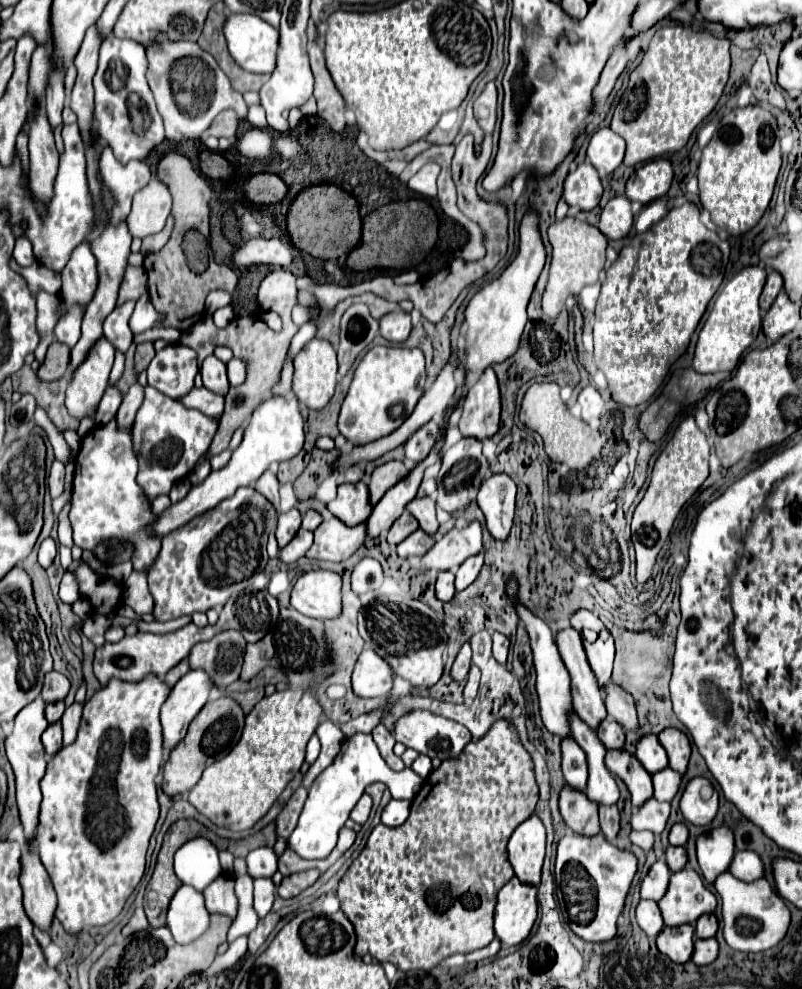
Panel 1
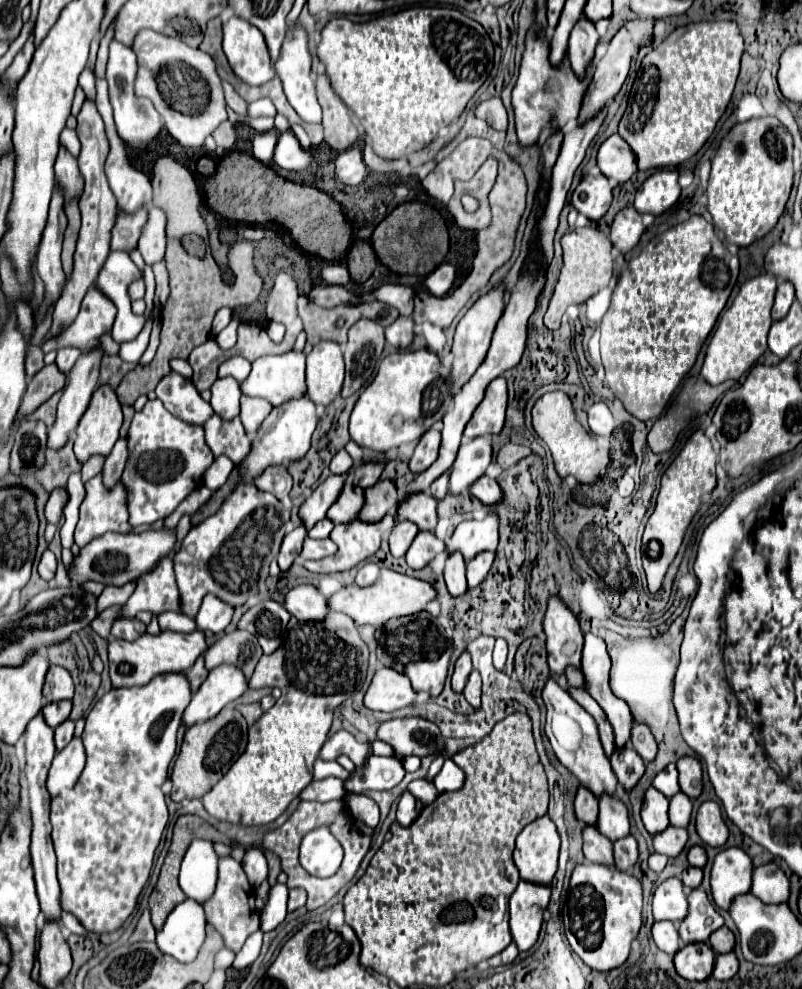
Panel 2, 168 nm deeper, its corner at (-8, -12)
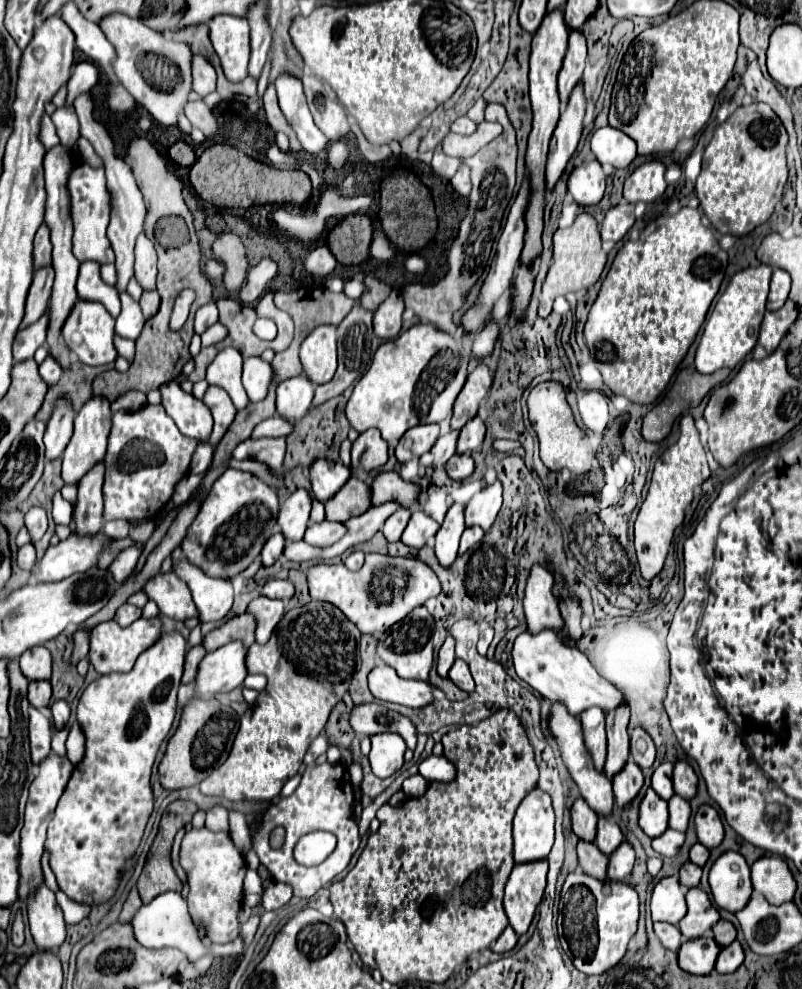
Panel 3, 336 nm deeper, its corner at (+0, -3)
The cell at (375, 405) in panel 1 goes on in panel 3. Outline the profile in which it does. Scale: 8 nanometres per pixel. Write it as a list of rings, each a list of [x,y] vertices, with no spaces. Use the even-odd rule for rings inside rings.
[[[416,323],[376,349],[370,369],[352,391],[346,405],[346,417],[358,433],[376,427],[386,439],[390,455],[390,447],[395,449],[410,427],[440,423],[452,415],[452,403],[456,401],[466,375],[468,357],[462,355],[462,345],[432,323]]]

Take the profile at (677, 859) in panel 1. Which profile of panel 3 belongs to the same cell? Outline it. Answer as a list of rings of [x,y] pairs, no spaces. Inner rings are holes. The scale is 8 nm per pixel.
[[[692,861],[684,863],[680,869],[680,883],[686,887],[698,887],[700,885],[700,877],[702,877],[702,869],[698,865],[694,865]]]

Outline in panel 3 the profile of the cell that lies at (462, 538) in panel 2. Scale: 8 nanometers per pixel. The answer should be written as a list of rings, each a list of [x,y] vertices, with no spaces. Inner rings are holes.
[[[494,481],[492,485],[476,493],[466,505],[466,527],[480,525],[484,527],[484,531],[488,531],[500,507],[502,507],[502,483]]]

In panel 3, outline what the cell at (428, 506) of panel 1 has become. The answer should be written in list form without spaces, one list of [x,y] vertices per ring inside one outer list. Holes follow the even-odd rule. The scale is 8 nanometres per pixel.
[[[394,471],[378,473],[370,483],[370,503],[382,505],[386,501],[398,501],[402,507],[410,507],[410,503],[418,497],[418,487],[414,483],[404,481]]]

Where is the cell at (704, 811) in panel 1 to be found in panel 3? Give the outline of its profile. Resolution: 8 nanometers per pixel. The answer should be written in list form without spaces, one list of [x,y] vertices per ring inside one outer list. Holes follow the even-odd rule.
[[[702,805],[694,817],[694,823],[696,823],[696,833],[698,833],[698,841],[712,849],[712,847],[718,847],[724,839],[724,827],[722,827],[722,821],[720,821],[720,815],[714,807],[710,805]]]

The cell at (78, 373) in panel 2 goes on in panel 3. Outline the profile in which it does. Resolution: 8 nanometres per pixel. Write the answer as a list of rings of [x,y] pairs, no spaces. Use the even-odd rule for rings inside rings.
[[[56,401],[56,409],[52,413],[52,419],[48,421],[46,433],[44,433],[44,445],[46,445],[46,459],[58,459],[62,451],[66,449],[70,437],[72,437],[72,407],[66,401]]]

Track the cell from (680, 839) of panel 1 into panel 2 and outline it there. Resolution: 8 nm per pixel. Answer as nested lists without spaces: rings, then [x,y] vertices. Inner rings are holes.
[[[692,846],[692,848],[688,850],[688,862],[690,862],[692,866],[702,868],[702,866],[706,864],[706,852],[704,852],[704,848],[702,848],[702,846]]]

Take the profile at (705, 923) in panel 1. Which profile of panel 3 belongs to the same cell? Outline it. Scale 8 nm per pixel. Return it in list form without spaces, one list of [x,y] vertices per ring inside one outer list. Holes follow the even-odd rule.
[[[720,919],[720,921],[714,925],[714,939],[716,939],[716,943],[720,943],[722,947],[724,947],[724,945],[730,945],[730,943],[736,939],[736,927],[734,927],[730,921]]]

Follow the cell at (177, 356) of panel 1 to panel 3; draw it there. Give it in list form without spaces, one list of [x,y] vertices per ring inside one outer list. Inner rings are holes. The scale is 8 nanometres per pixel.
[[[176,381],[164,383],[162,391],[162,407],[172,417],[182,435],[196,439],[198,443],[206,443],[212,433],[212,415],[208,407],[190,393],[184,393]]]

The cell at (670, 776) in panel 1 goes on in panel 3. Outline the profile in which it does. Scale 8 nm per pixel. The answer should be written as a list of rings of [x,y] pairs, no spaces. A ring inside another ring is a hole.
[[[674,795],[668,801],[670,807],[670,829],[676,829],[680,833],[686,833],[688,829],[688,821],[690,821],[690,803],[686,799],[680,799],[678,795]]]

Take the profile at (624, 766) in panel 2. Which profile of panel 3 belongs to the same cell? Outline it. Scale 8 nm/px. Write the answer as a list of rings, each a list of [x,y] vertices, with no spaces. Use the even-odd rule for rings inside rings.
[[[630,759],[628,767],[624,767],[624,771],[620,771],[620,775],[616,775],[616,779],[612,783],[614,783],[616,805],[626,807],[640,793],[642,785],[644,785],[644,777],[642,777],[640,767],[636,767],[636,763],[632,763],[632,759]]]

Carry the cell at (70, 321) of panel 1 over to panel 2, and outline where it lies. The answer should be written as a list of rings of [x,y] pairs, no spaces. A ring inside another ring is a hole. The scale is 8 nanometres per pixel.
[[[70,346],[70,348],[60,348],[60,350],[58,350],[58,358],[56,358],[58,368],[60,368],[64,374],[68,374],[80,354],[82,354],[80,348],[74,348],[74,346]]]

